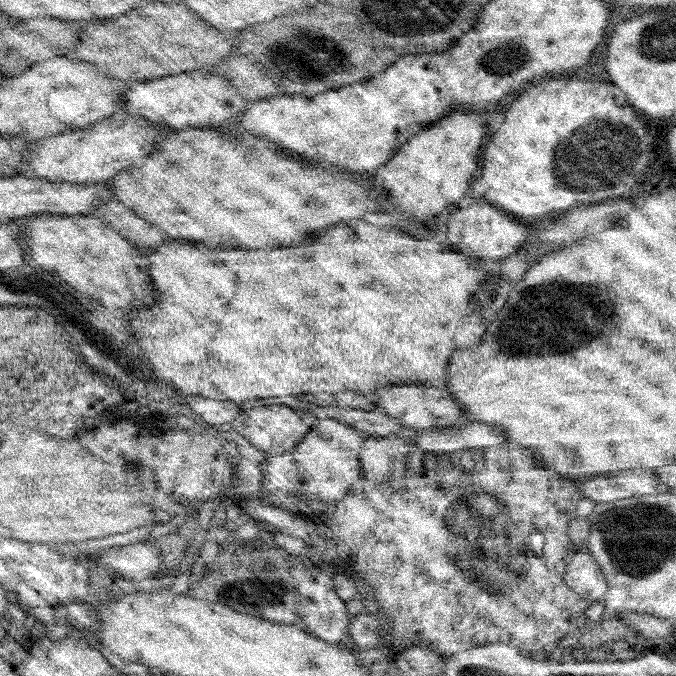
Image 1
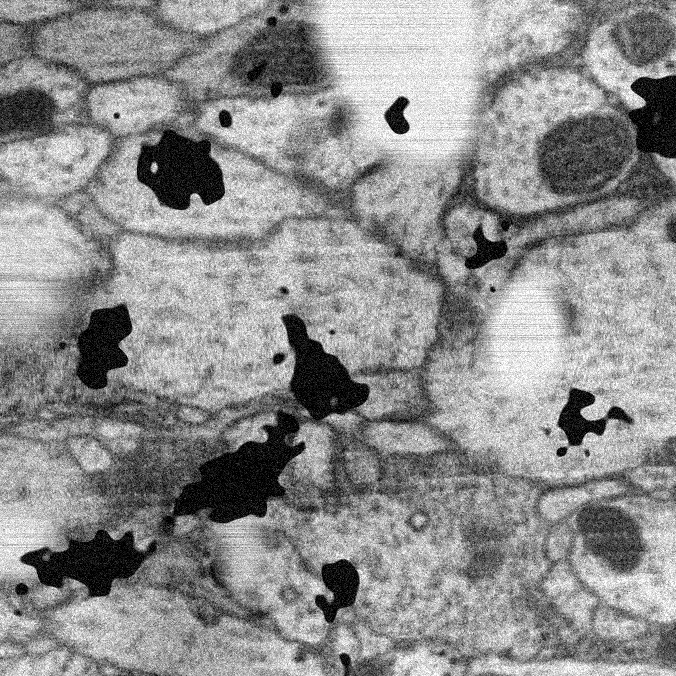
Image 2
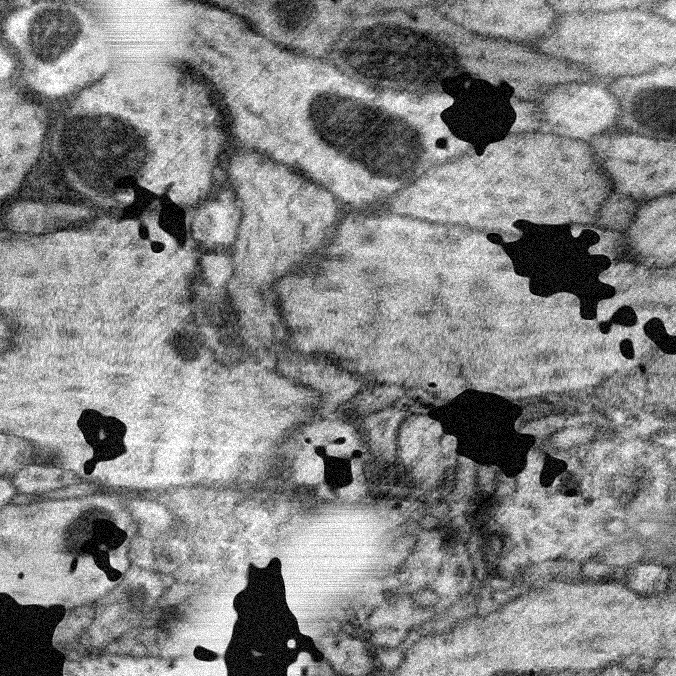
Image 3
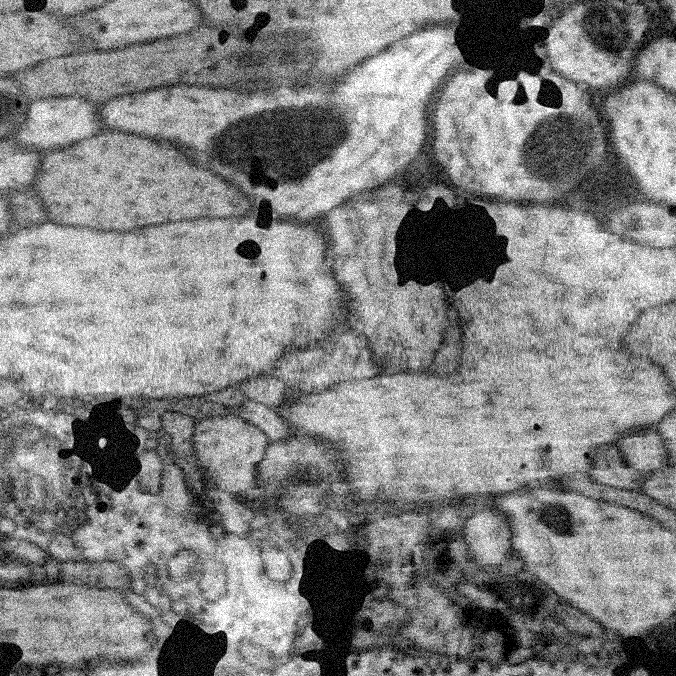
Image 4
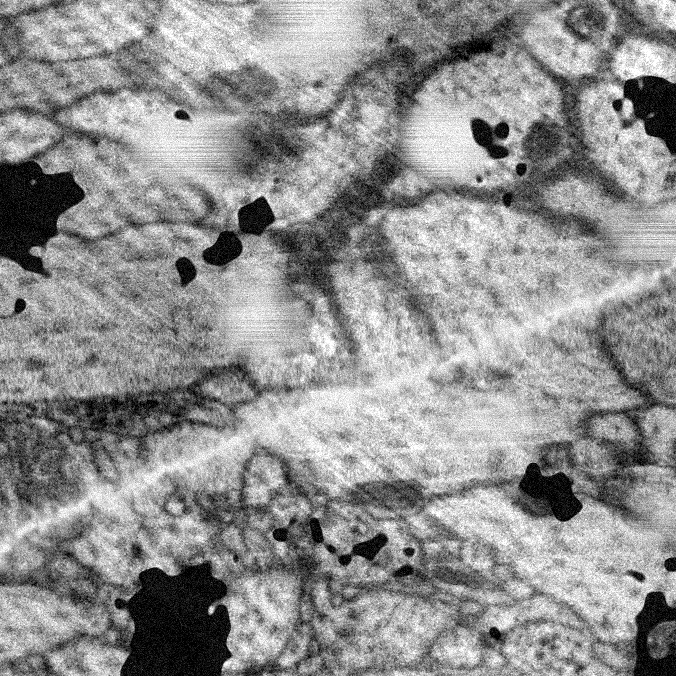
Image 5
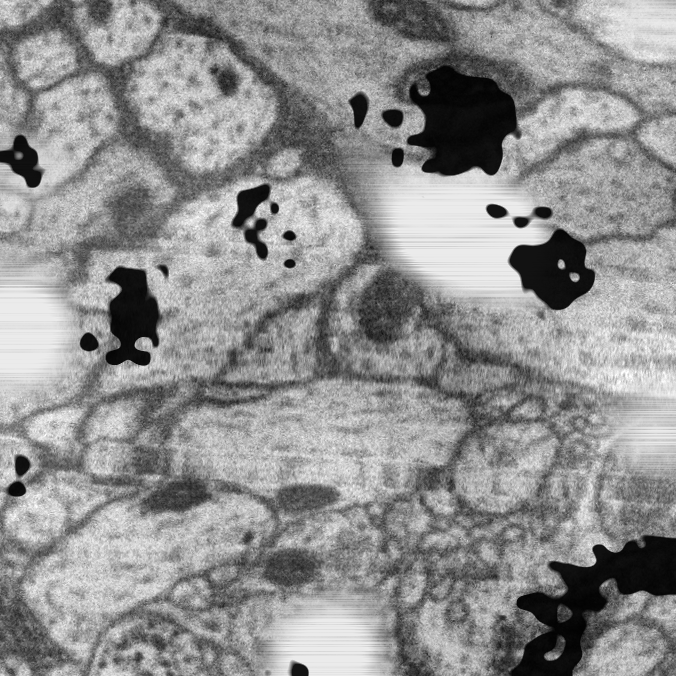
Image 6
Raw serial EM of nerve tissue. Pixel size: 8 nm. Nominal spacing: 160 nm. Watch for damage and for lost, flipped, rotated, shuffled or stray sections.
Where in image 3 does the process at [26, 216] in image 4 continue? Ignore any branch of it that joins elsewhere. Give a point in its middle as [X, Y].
[614, 214]

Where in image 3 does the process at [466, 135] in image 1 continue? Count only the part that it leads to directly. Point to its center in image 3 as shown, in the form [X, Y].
[282, 217]

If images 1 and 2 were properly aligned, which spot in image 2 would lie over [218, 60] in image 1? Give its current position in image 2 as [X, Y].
[218, 60]

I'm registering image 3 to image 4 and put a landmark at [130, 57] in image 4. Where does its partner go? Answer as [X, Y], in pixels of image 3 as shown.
[545, 57]

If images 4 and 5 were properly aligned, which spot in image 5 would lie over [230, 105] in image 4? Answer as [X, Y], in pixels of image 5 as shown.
[223, 108]

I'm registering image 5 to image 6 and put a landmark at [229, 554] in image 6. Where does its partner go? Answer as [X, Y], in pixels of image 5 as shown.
[453, 551]

